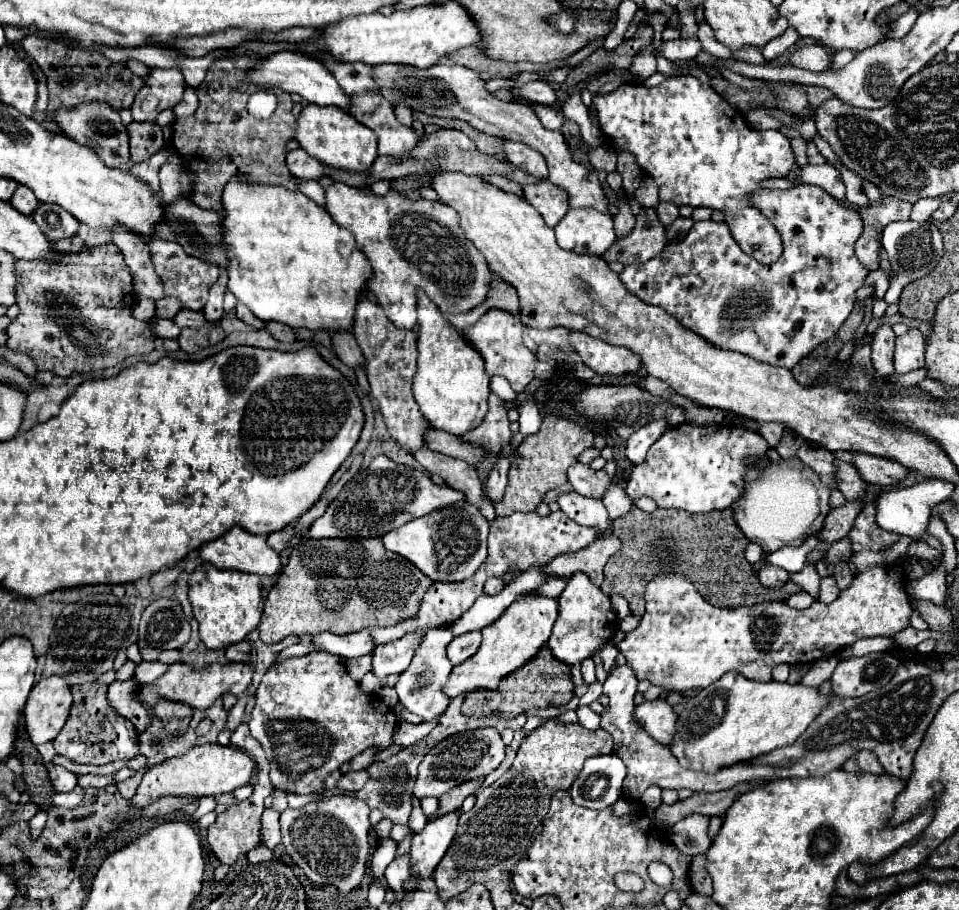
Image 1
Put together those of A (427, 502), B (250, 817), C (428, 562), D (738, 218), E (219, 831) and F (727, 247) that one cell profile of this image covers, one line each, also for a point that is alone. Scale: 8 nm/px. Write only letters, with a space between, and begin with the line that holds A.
A
B E
C
D
F

